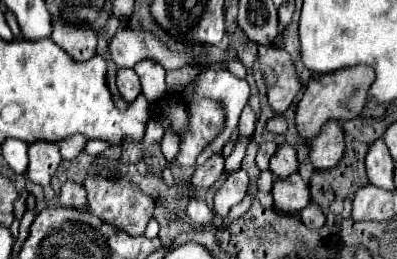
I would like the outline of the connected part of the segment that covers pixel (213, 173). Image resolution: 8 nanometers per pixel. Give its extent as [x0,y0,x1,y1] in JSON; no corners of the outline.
[193,153,225,189]

